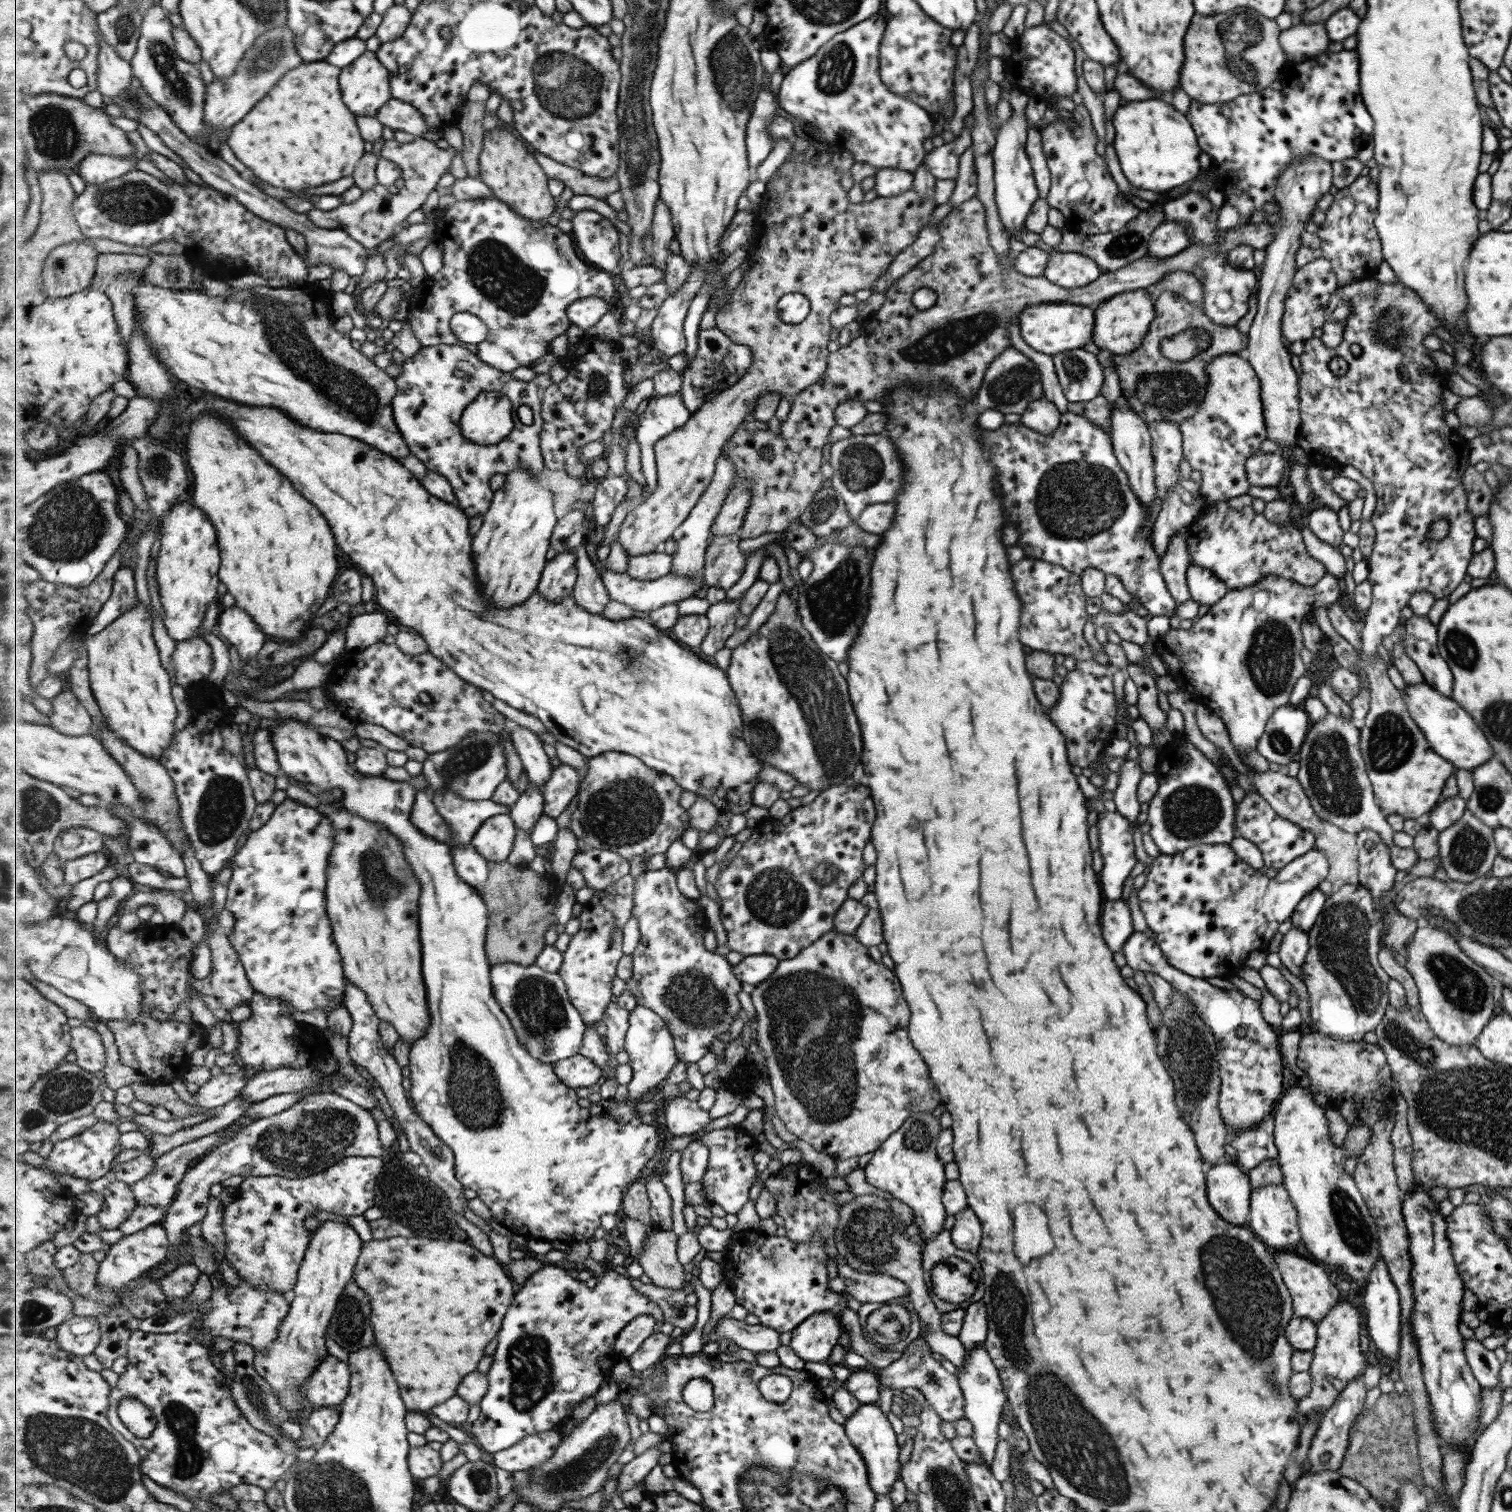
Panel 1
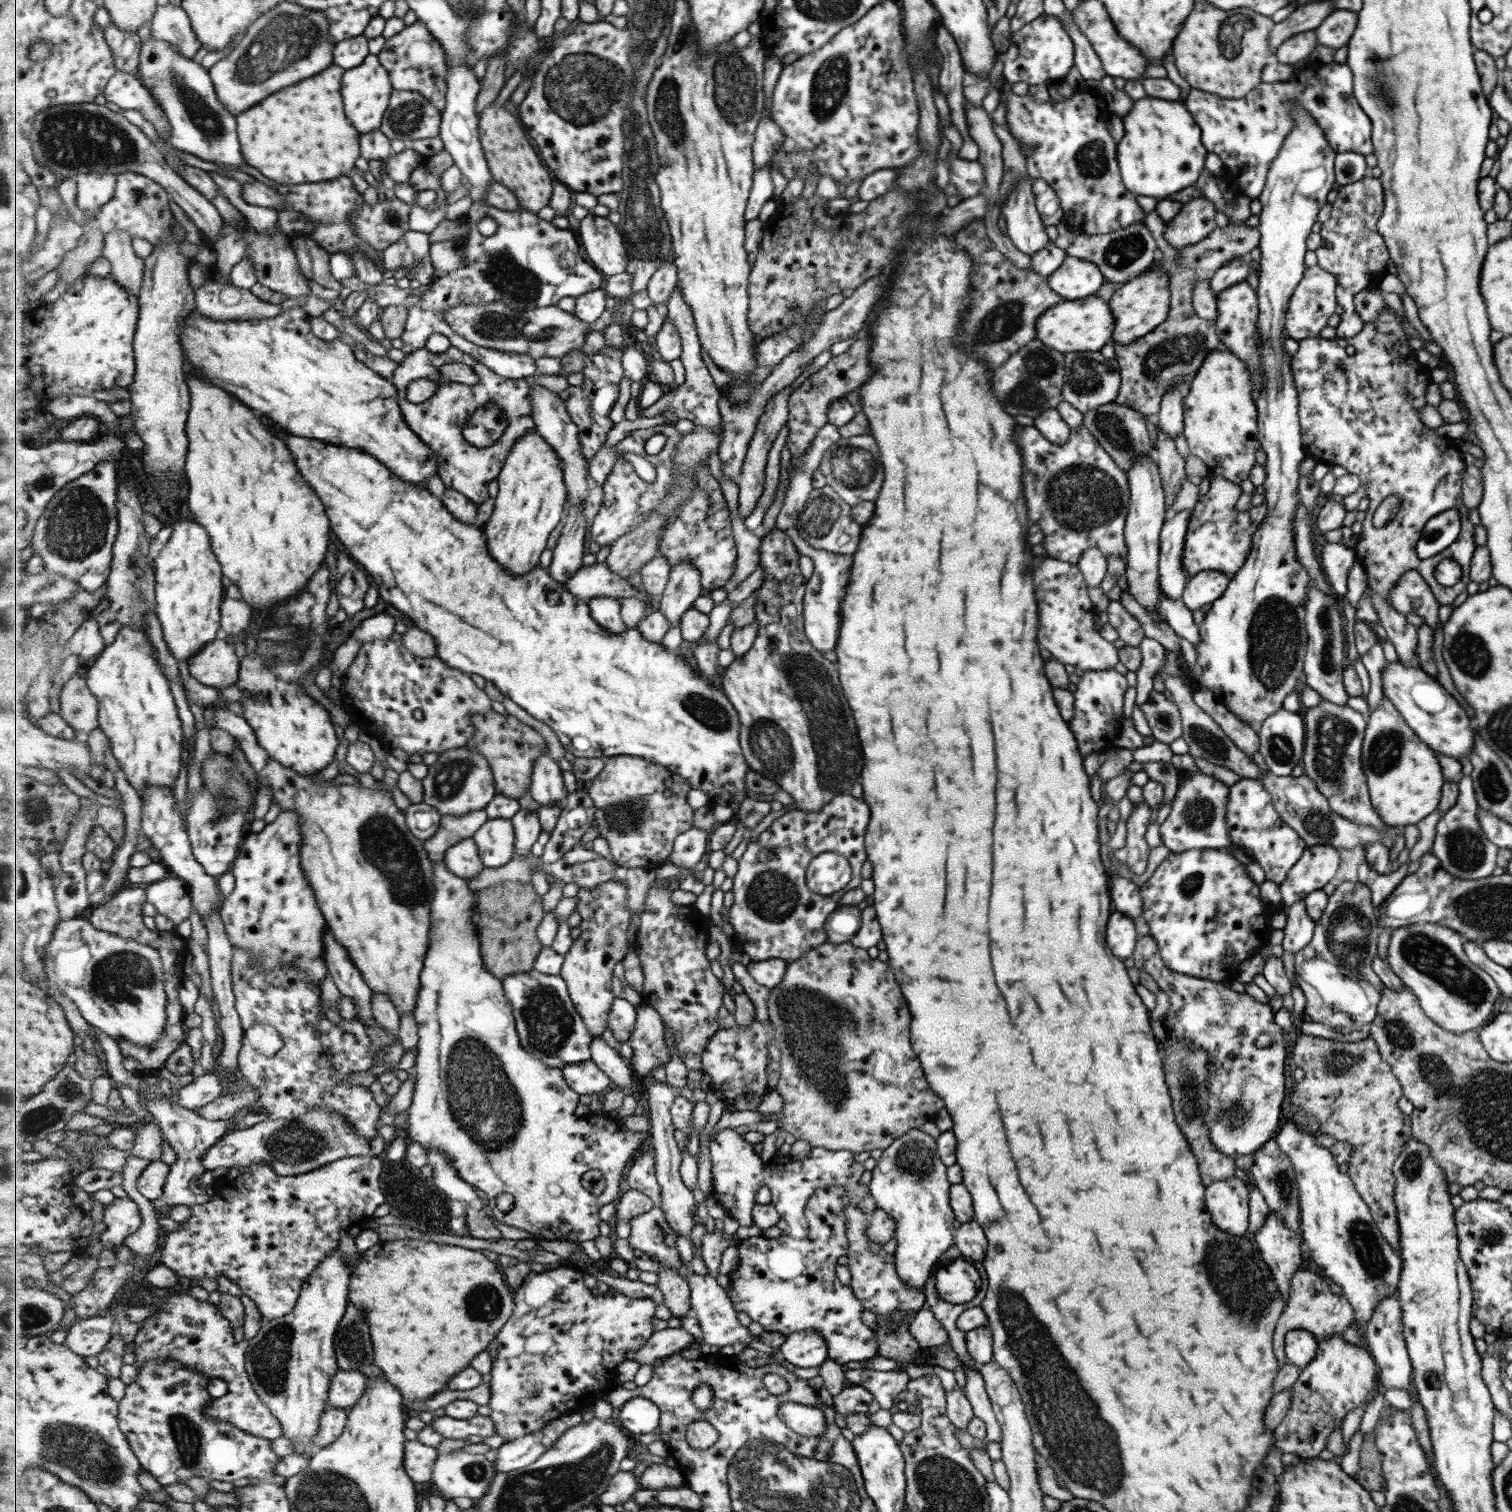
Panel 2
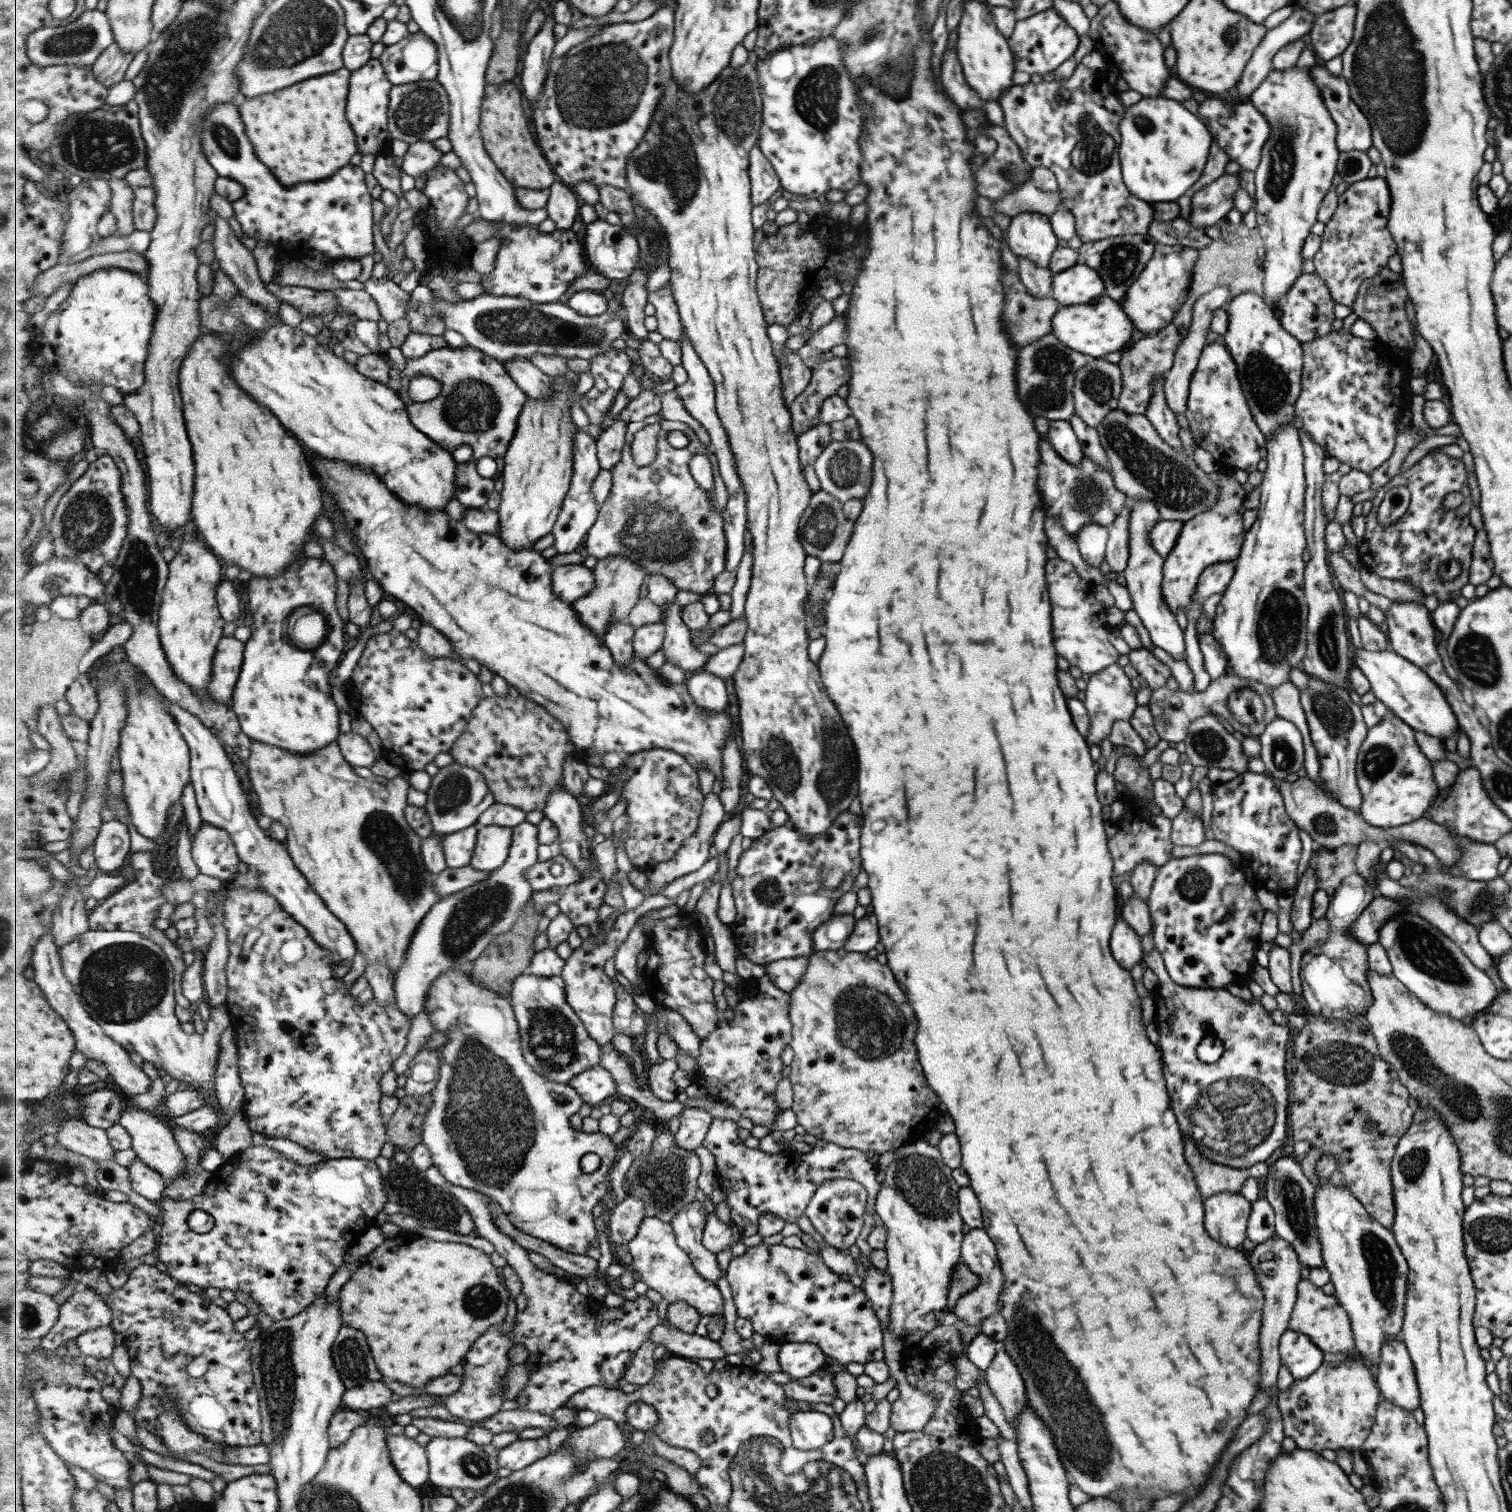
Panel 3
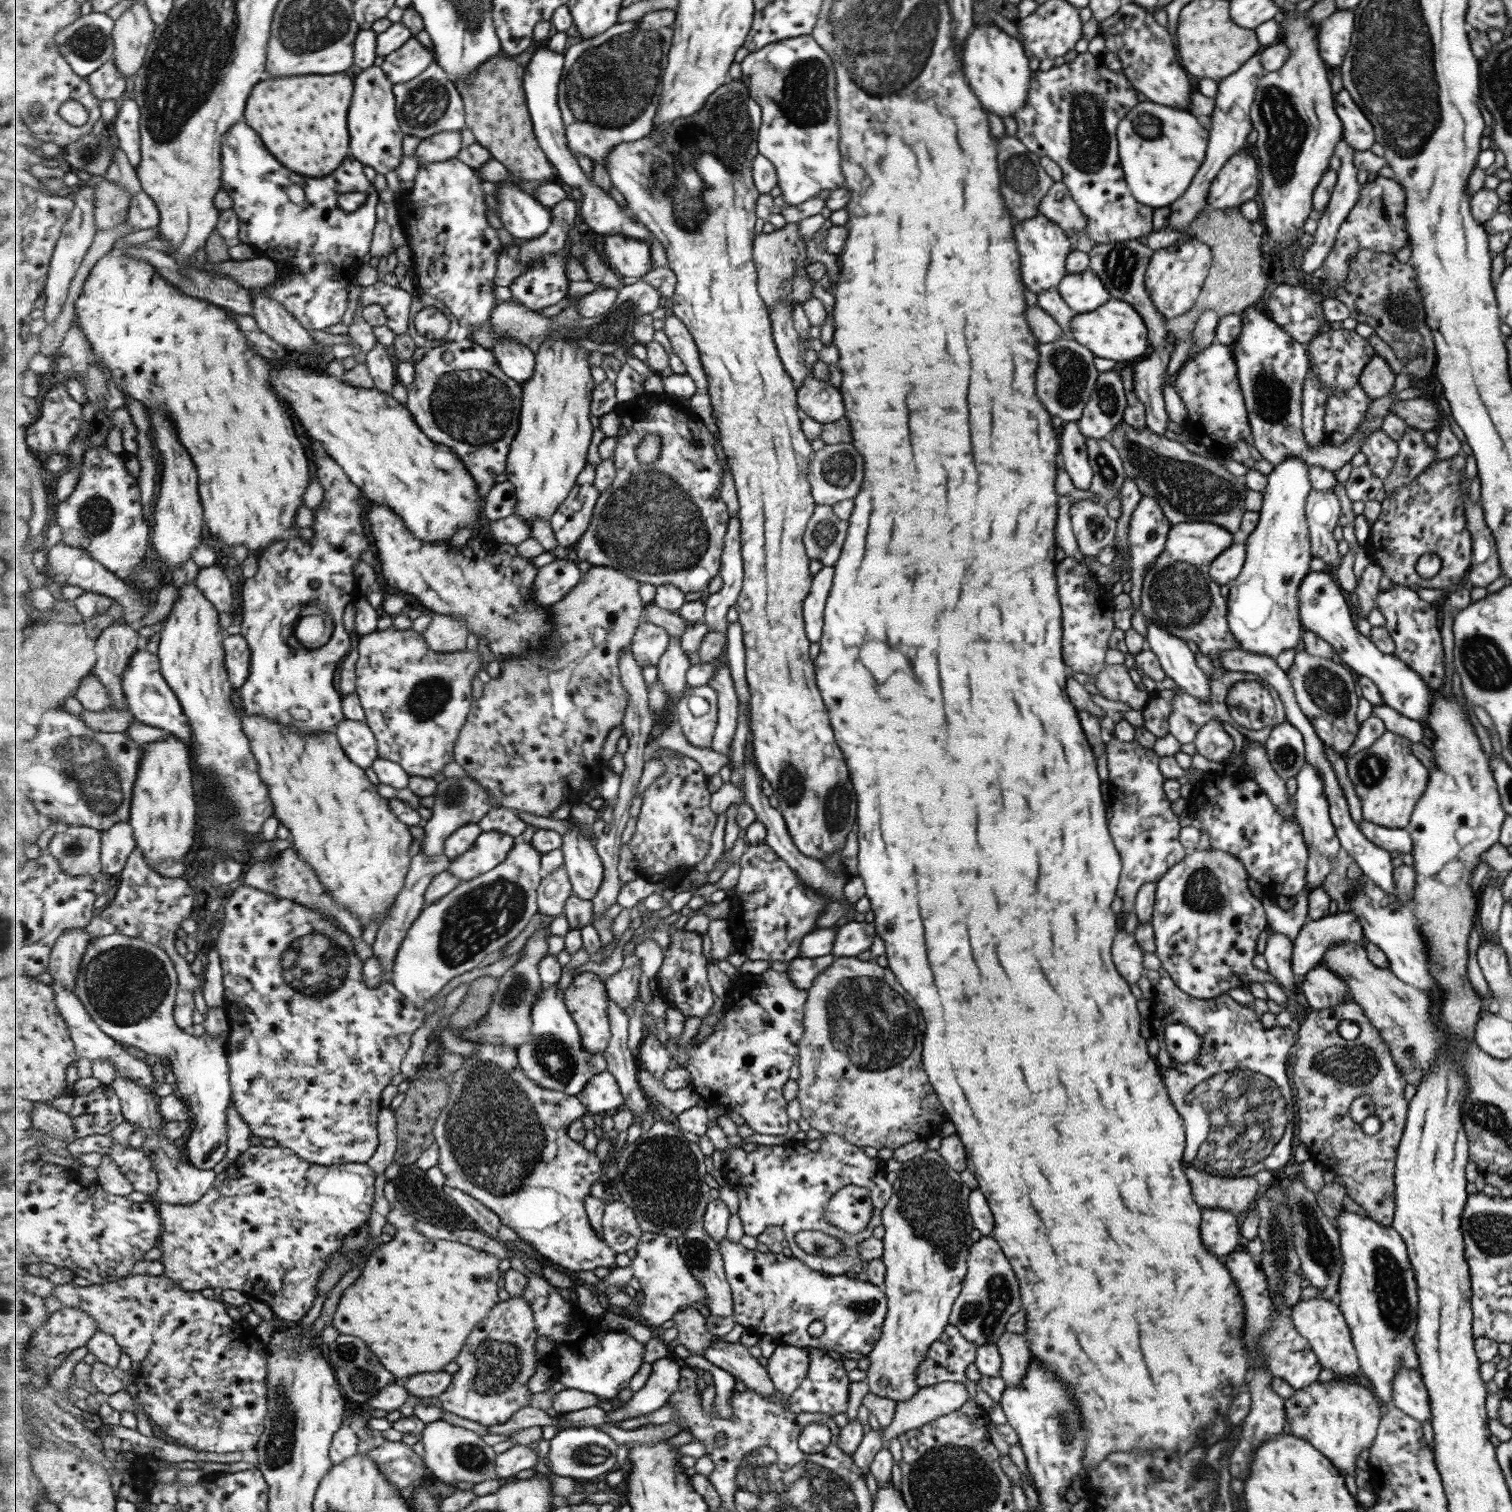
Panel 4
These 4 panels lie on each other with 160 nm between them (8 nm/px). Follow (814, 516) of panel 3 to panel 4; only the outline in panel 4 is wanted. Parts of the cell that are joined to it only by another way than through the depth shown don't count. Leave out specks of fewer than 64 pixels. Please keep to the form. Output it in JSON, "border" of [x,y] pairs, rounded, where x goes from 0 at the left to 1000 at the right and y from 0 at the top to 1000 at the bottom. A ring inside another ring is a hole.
{"border":[[[540,333],[531,352],[531,361],[532,361],[534,368],[536,370],[541,370],[544,375],[550,375],[556,365],[560,349],[560,345],[555,344],[548,335]]]}

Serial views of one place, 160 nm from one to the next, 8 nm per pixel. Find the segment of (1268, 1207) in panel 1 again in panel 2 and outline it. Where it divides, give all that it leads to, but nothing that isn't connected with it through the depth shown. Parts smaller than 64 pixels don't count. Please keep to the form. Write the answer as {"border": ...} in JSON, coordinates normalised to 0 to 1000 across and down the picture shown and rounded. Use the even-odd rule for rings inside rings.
{"border":[[[839,802],[835,808],[835,812],[829,815],[829,820],[833,832],[840,840],[841,846],[848,856],[850,864],[854,843],[859,840],[861,835],[860,817],[851,813],[845,803]]]}

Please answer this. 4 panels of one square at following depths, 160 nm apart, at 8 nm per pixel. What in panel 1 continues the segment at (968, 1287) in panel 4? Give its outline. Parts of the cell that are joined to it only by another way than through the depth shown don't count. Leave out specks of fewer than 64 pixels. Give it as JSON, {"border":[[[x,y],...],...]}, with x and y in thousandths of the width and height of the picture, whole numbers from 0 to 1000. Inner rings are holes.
{"border":[[[640,798],[633,802],[632,808],[628,813],[630,823],[638,828],[647,828],[649,820],[649,811],[644,802]]]}

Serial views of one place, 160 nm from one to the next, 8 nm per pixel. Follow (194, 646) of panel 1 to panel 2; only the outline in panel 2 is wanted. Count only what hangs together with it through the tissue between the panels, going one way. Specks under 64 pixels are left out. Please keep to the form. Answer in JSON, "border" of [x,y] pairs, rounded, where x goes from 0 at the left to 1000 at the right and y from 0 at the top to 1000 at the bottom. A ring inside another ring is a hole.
{"border":[[[142,423],[126,437],[124,442],[127,448],[146,458],[158,451],[159,438],[154,427]]]}

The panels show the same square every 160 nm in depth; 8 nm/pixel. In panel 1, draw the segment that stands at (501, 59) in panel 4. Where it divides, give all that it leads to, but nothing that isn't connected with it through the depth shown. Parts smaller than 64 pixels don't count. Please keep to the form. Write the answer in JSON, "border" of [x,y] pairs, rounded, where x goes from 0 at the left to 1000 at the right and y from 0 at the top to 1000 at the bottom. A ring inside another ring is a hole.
{"border":[[[321,87],[317,103],[317,117],[323,122],[327,130],[338,136],[349,146],[359,146],[368,140],[368,131],[363,124],[364,118],[349,97],[338,87]]]}

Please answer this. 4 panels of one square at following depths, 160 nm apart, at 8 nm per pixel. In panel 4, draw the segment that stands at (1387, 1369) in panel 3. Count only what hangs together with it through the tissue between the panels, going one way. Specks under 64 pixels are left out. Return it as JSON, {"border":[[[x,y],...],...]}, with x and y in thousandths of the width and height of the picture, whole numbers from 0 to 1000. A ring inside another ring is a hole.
{"border":[[[926,903],[921,911],[919,929],[937,940],[945,940],[945,925],[938,907]]]}

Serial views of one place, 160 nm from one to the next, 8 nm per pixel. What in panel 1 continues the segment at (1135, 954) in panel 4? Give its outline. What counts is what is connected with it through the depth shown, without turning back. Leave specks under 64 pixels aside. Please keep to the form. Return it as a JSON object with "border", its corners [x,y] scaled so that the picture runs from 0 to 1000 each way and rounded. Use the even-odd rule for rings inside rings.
{"border":[[[741,595],[729,596],[728,602],[728,616],[735,630],[741,628],[743,622],[750,616],[745,597]]]}

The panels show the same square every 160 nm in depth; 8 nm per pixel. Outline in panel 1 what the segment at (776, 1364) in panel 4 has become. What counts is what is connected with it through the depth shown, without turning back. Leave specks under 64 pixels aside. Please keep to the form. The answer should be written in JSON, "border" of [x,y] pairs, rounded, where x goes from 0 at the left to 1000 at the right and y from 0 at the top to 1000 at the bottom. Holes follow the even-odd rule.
{"border":[[[551,869],[535,870],[523,881],[521,889],[532,901],[546,901],[554,889],[556,878]]]}

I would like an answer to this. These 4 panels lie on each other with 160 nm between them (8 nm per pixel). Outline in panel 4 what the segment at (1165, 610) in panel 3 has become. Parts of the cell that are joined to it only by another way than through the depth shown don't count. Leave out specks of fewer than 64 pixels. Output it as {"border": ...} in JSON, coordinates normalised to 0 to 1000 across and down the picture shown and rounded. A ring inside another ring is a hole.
{"border":[[[759,409],[757,413],[759,429],[766,435],[770,446],[774,448],[782,458],[800,464],[800,448],[790,440],[788,429],[783,423],[767,415]]]}

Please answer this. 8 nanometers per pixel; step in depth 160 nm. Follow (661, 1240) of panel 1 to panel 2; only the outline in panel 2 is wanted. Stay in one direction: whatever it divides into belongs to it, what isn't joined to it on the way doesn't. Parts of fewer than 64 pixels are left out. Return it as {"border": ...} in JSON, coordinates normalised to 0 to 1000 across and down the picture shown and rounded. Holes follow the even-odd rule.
{"border":[[[437,840],[435,851],[439,854],[439,862],[444,868],[446,875],[450,875],[458,866],[456,848],[448,840]]]}

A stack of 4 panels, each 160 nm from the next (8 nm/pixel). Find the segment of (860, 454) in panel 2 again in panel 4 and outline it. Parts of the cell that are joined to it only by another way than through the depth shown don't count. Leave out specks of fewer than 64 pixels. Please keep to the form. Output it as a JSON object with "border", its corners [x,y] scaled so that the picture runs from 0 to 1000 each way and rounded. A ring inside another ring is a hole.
{"border":[[[563,293],[546,294],[536,300],[534,311],[536,319],[537,331],[539,333],[550,335],[560,330],[564,330],[571,317],[571,304]]]}

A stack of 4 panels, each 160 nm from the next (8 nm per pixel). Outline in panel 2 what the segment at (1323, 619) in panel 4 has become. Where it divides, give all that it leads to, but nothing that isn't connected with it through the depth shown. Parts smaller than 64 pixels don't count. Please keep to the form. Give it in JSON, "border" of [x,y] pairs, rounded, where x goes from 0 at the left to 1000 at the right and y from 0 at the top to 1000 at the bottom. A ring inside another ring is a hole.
{"border":[[[917,437],[913,449],[914,459],[944,495],[964,503],[972,500],[974,495],[974,483],[972,481],[972,475],[965,464],[948,448],[942,446],[938,440]]]}

